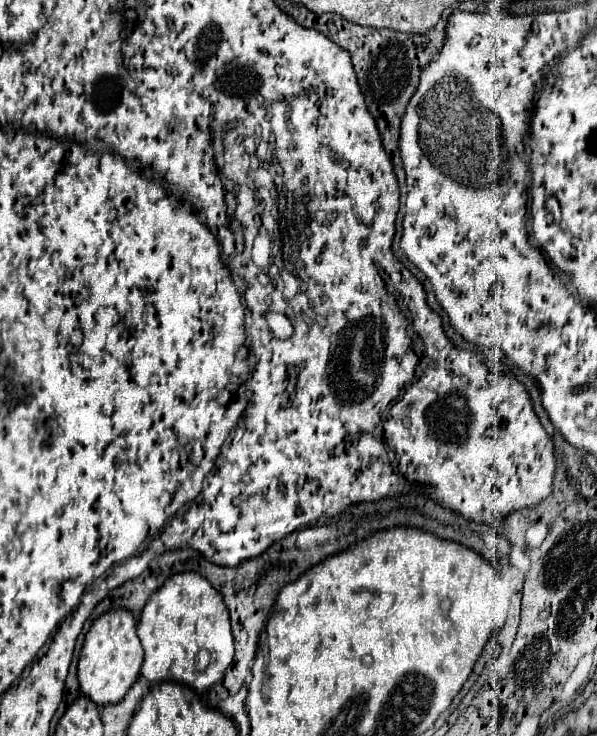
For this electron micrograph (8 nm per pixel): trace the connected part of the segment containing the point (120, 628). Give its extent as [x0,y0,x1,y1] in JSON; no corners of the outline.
[78,610,144,706]

